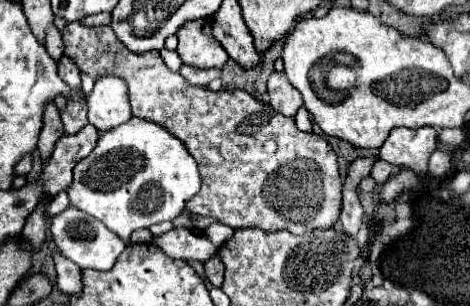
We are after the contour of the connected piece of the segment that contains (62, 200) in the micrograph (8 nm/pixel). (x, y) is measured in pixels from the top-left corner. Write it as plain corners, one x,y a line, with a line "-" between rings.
58,192
58,194
52,198
52,202
48,204
48,214
50,214
50,216
60,214
60,212
64,212
64,208
66,208
68,204
70,204
70,202
68,202
68,194
66,194
66,192

